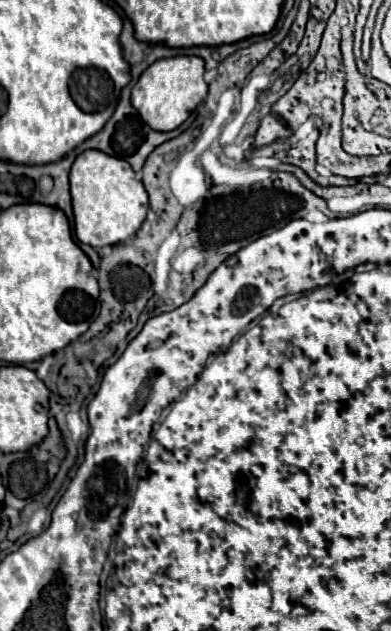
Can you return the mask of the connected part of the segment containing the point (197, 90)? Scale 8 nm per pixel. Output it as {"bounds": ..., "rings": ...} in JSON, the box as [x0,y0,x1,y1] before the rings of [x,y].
{"bounds":[132,57,208,131],"rings":[[[170,57],[170,59],[160,59],[152,63],[138,83],[132,89],[132,105],[156,131],[172,131],[180,127],[190,113],[202,103],[202,99],[208,93],[208,85],[204,83],[204,61],[200,57]]]}

